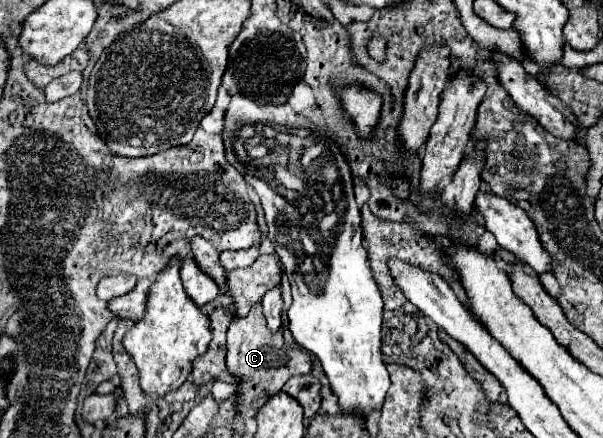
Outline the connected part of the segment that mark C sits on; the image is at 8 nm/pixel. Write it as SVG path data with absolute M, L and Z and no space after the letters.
M254 304L248 316L234 318L228 326L228 368L240 376L240 394L246 400L246 392L258 392L258 396L274 396L282 390L290 376L308 374L312 370L312 358L300 348L284 344L282 328L278 332L268 330L262 314L262 304Z

